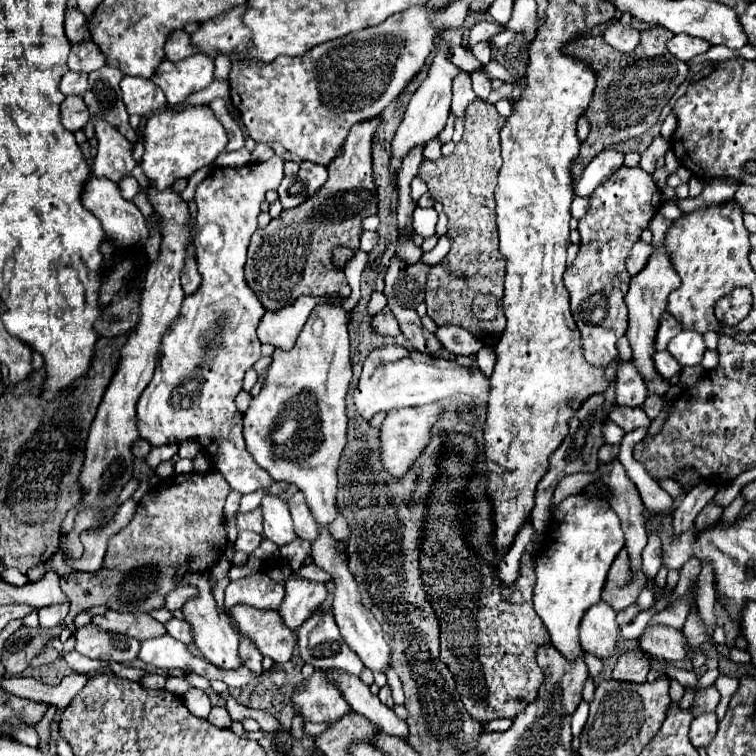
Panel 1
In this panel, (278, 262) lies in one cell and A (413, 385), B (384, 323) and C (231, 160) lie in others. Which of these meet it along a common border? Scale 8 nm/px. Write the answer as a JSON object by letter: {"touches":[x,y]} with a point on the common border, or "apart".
{"A":"apart","B":"apart","C":"apart"}

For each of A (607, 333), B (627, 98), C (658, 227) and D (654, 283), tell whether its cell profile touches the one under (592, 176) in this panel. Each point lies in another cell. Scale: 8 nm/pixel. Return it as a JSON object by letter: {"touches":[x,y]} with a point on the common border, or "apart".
{"A":{"touches":[606,180]},"B":{"touches":[589,162]},"C":"apart","D":"apart"}

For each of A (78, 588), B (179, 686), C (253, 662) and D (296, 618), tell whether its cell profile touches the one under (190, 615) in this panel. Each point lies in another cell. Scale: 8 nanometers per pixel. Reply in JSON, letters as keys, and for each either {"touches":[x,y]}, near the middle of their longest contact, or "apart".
{"A":{"touches":[191,571]},"B":"apart","C":{"touches":[238,651]},"D":"apart"}

